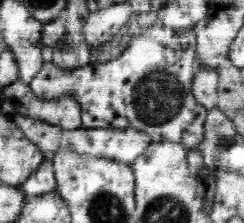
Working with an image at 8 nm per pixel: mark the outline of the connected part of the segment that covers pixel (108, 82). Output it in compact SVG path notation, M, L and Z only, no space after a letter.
M156 23L149 28L142 29L138 33L134 33L129 39L128 47L122 52L122 55L115 60L107 62L93 62L89 64L87 68L83 70L77 70L77 72L63 72L59 70L53 63L47 61L41 72L29 81L28 89L30 93L40 102L52 103L59 102L59 100L69 100L69 102L75 102L78 108L80 119L85 124L85 129L90 128L119 128L119 129L137 129L138 131L145 132L153 138L167 138L171 142L181 143L188 149L193 149L199 144L203 132L203 123L205 122L208 110L199 106L191 96L190 93L190 80L194 71L194 65L196 60L196 46L197 46L197 31L195 27L185 27L183 29L177 26L161 25Z

